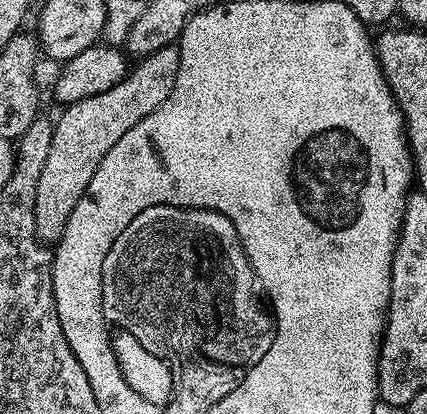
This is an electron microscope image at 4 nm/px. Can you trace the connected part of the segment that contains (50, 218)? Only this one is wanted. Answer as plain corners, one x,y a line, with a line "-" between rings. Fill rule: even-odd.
168,46
157,50
152,56
142,57
139,64
128,71
127,77
117,86
105,90
105,94
93,94
93,98
81,98
62,109
59,120
54,121
55,129
49,142
49,154
45,158
45,167
41,170
41,179
37,182
35,199
35,234
44,242
57,242
65,234
69,214
81,202
87,192
101,158
113,150
121,134
133,130
141,118
153,114
177,82
179,69
178,47

